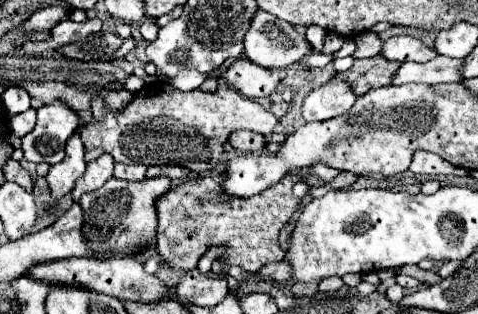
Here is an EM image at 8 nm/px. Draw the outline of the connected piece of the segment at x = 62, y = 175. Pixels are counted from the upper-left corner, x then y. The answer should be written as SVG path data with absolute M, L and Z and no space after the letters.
M79 117L79 127L77 131L69 137L67 141L67 155L61 163L53 165L51 171L47 173L47 183L49 183L49 189L53 193L53 197L63 197L65 193L69 193L73 187L75 187L75 181L85 173L85 161L83 161L83 153L85 153L85 147L83 147L83 141L79 137L81 129L83 129L85 121Z

